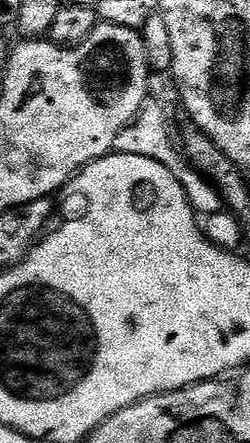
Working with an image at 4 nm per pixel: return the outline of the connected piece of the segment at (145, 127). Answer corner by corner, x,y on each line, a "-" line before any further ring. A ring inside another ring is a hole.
154,97
147,98
141,109
139,109
138,116
134,118
134,122
126,126
120,133
120,137
116,137
114,151
120,155
135,155
136,157
155,159
164,164
165,167
173,169
174,176
180,181
188,201
194,206
195,212
199,216
205,217
219,211
220,196
218,188
206,176
194,170
193,167
189,165
176,166
178,155
180,159
180,147
179,144
178,147
174,144
174,127
170,124
170,115
166,112
165,105
157,103

